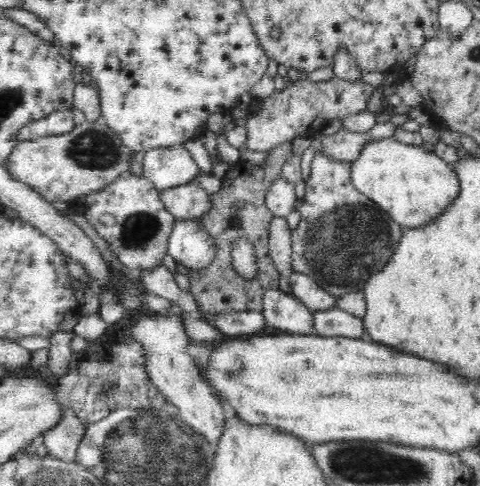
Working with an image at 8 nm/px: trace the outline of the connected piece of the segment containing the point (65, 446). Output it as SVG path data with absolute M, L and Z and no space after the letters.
M72 408L62 411L62 418L55 427L43 433L43 445L52 456L61 461L73 461L78 443L83 439L86 428Z

